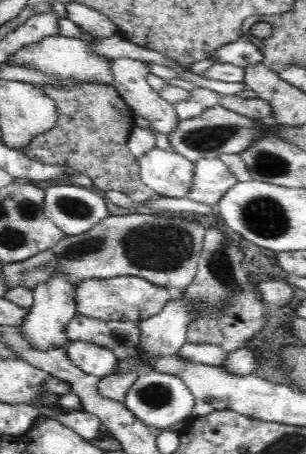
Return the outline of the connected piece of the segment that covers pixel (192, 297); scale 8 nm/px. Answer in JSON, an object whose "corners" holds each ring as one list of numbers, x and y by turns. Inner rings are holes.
{"corners":[[214,227,206,230,198,261,198,272,192,284,182,291,185,302,202,306,197,312,197,317,187,326,187,342,220,345,227,355,238,350,240,344,251,341,264,328,265,302,257,290,253,277,242,268,243,258,242,249,236,243,232,243,222,230],[228,298,231,303,221,315,218,315,216,306,222,302,226,304]]}

